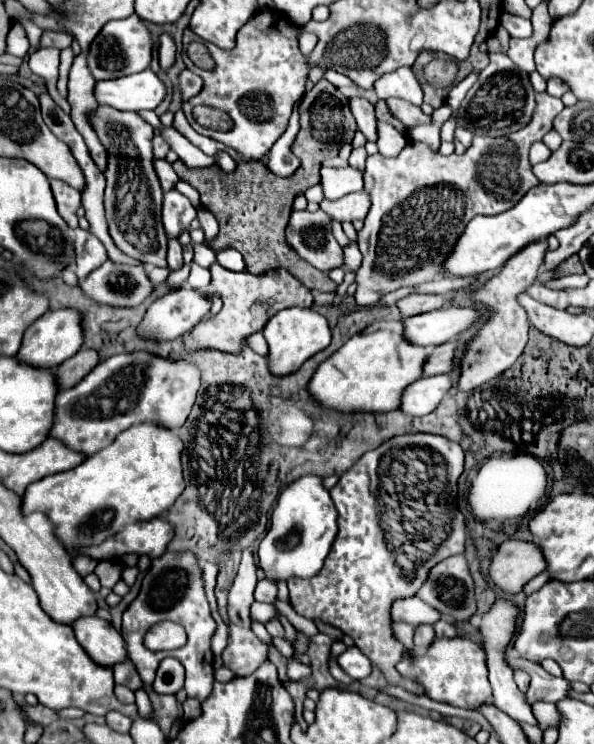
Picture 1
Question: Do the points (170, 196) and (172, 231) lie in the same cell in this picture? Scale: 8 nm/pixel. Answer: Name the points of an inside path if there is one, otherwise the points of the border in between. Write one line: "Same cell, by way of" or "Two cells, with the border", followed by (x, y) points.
Same cell, by way of (168, 213)

